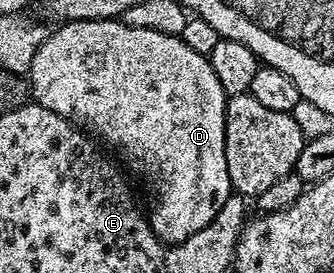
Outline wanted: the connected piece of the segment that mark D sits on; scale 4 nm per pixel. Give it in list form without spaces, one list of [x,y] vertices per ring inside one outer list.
[[[121,19],[62,22],[58,27],[61,28],[54,35],[53,32],[46,34],[43,45],[39,45],[39,49],[29,66],[27,82],[32,98],[41,107],[51,109],[59,117],[72,123],[74,127],[96,137],[102,144],[105,142],[106,148],[114,147],[118,155],[116,158],[126,168],[129,166],[131,170],[138,171],[149,182],[150,189],[157,194],[157,211],[148,212],[147,218],[149,226],[161,238],[162,243],[166,245],[182,243],[195,237],[195,233],[207,229],[207,225],[211,225],[211,221],[223,209],[223,205],[229,200],[231,194],[229,174],[227,173],[227,157],[225,156],[225,101],[227,96],[223,85],[219,85],[219,77],[215,77],[215,69],[211,69],[208,58],[195,53],[195,49],[187,49],[185,42],[176,35],[153,31],[151,28],[132,27],[122,22]]]

